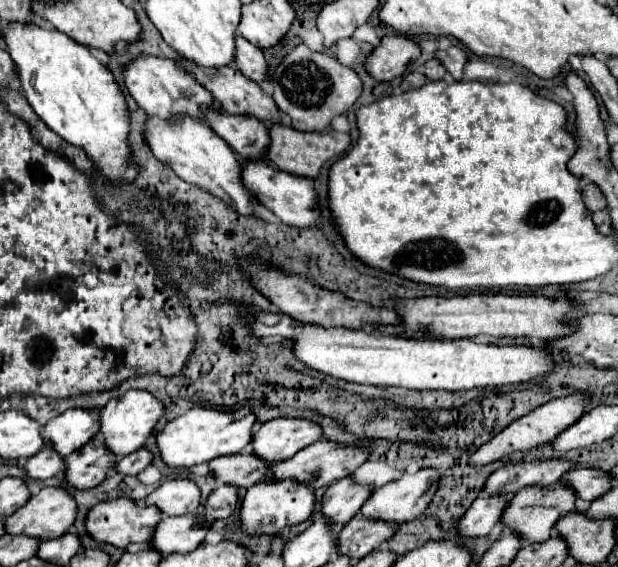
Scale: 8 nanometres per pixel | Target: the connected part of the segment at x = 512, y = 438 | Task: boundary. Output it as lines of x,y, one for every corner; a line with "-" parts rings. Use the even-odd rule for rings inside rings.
572,394
572,396
566,396
566,398
556,398
556,400
550,400
542,406
538,406
536,410
532,410
530,414
522,416
520,420
512,422
508,428
504,428
500,434
496,434
490,442
486,442
482,448
478,448
472,458
470,458
470,464
474,466
484,466
484,464
490,464
494,460
500,460
500,458
506,458
510,456
512,452
516,450
528,450
528,448
534,448
538,444
544,444
548,440
554,440
562,430
566,430
568,426
572,426
582,414
584,414
584,408
588,404
588,394

